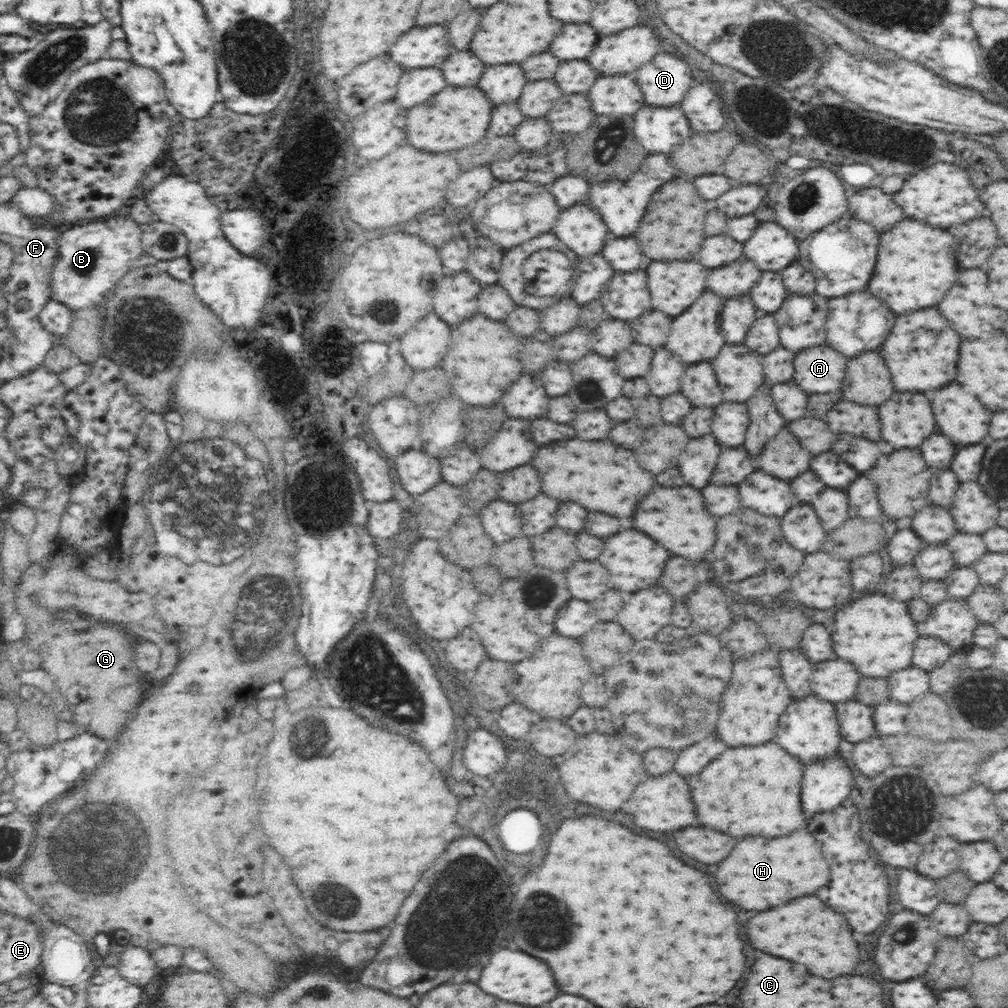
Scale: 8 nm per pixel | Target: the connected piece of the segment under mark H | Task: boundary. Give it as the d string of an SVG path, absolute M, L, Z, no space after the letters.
M798 830L790 836L768 840L760 836L744 838L742 842L738 842L736 850L722 864L718 864L718 872L714 878L718 882L718 890L728 900L732 900L744 910L762 912L766 908L780 906L786 900L794 900L816 892L828 882L828 876L830 870L824 862L824 856L820 854L818 842L806 830Z

